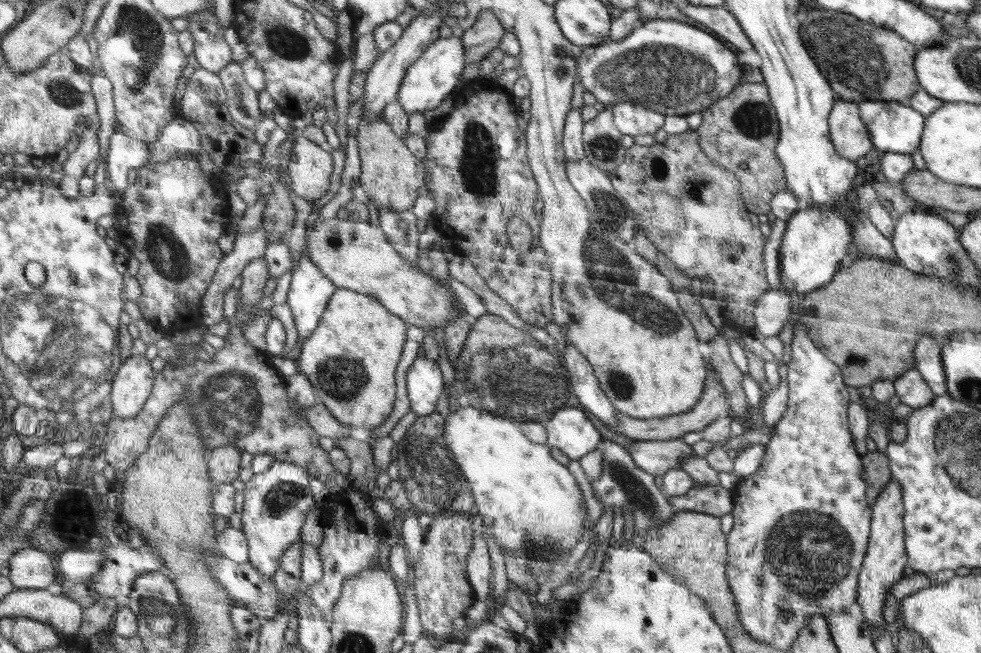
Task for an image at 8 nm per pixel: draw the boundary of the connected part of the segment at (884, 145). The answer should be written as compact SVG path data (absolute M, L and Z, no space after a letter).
M866 101L858 103L859 116L866 131L869 133L872 145L878 152L898 152L900 154L914 153L921 145L926 118L905 102L898 101Z

